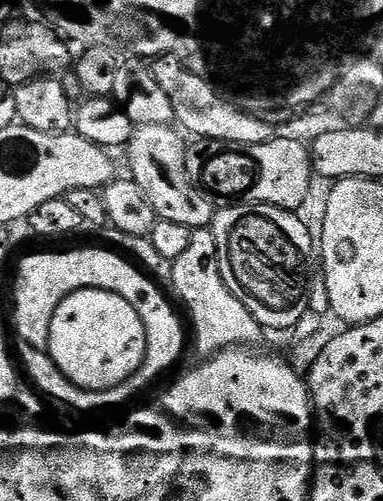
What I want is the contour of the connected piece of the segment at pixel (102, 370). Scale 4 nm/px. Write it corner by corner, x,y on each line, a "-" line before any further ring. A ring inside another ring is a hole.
83,289
71,293
51,317
48,353
75,385
109,392
132,377
145,360
145,330
139,313
110,291

